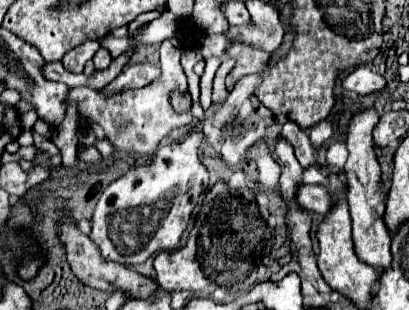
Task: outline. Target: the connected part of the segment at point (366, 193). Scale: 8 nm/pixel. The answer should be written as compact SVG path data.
M368 107L352 115L350 125L348 125L348 139L346 139L348 161L344 167L344 175L346 175L346 185L348 185L346 199L348 199L350 217L352 217L352 237L354 237L356 255L364 263L374 267L378 273L382 273L382 269L390 267L392 255L390 255L390 231L384 223L386 193L382 189L382 171L376 159L374 139L372 139L372 129L378 125L378 121L380 117L374 107Z

